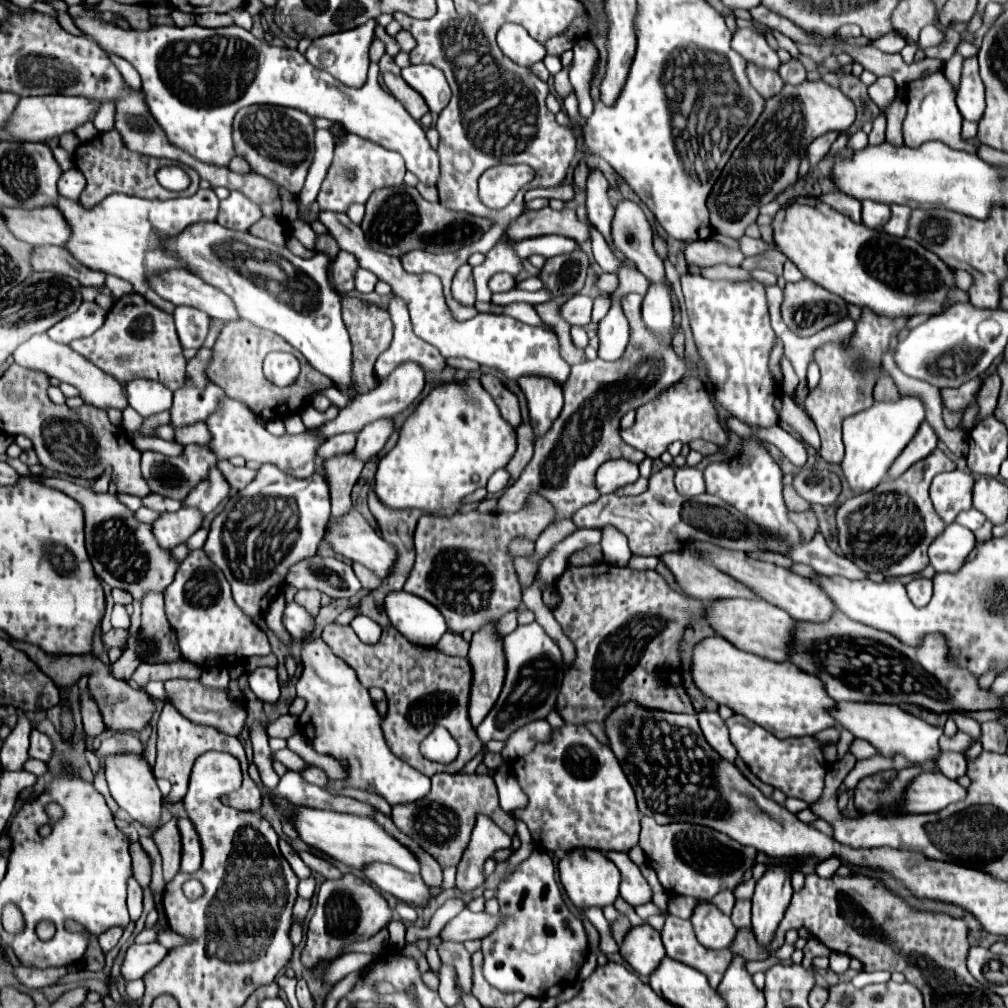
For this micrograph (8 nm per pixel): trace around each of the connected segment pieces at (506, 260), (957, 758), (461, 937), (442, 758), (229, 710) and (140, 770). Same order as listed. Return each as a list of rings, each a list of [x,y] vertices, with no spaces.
[[[506,236],[498,240],[498,244],[486,254],[486,260],[472,268],[474,284],[476,284],[476,300],[490,302],[492,293],[488,290],[488,280],[496,272],[508,272],[512,276],[518,276],[522,270],[522,258],[514,250],[514,242]]]
[[[942,752],[942,754],[938,756],[938,760],[936,760],[936,768],[938,768],[944,776],[948,776],[948,778],[952,778],[952,780],[958,780],[960,776],[966,774],[968,762],[966,762],[964,754],[958,754],[958,752]]]
[[[464,908],[456,918],[452,918],[446,928],[440,932],[442,940],[452,942],[466,942],[466,940],[482,940],[484,936],[492,934],[498,926],[502,926],[506,918],[502,914],[490,916],[488,912],[470,912]]]
[[[436,728],[424,742],[422,742],[422,754],[428,760],[450,764],[458,756],[458,744],[452,740],[450,732],[446,728]]]
[[[168,680],[168,682],[164,682],[164,686],[166,686],[166,692],[168,692],[168,702],[172,702],[178,708],[178,712],[182,716],[186,716],[188,720],[220,728],[228,736],[240,734],[240,730],[244,726],[244,720],[246,720],[246,710],[240,704],[230,702],[228,690],[222,690],[222,692],[206,690],[198,684],[198,680]]]
[[[114,754],[114,756],[108,756],[106,758],[106,782],[108,782],[110,794],[116,800],[116,804],[120,808],[124,808],[130,814],[132,820],[136,820],[138,824],[148,828],[152,832],[152,836],[154,836],[161,828],[163,796],[161,796],[162,793],[156,786],[154,774],[152,774],[150,766],[146,764],[146,760],[142,756],[138,756],[138,754],[126,754],[126,756]]]

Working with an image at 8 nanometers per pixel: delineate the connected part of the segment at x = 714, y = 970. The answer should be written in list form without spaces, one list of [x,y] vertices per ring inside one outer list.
[[[666,916],[666,924],[662,928],[662,942],[666,954],[682,964],[698,968],[710,982],[710,986],[717,987],[732,961],[734,955],[729,949],[708,950],[704,948],[694,934],[692,922],[682,920],[676,916]]]

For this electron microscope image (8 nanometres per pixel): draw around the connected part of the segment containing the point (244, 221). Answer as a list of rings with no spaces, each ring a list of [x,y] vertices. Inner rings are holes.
[[[234,190],[226,200],[220,202],[218,224],[232,230],[248,230],[256,220],[260,220],[260,208],[250,202],[242,192]]]

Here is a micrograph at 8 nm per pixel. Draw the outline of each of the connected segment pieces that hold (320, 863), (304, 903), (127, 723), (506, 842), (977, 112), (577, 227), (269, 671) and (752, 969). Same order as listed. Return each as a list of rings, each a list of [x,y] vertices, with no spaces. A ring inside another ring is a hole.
[[[300,852],[300,858],[304,860],[304,864],[310,868],[310,870],[314,870],[314,872],[318,872],[318,874],[322,874],[324,878],[336,878],[336,876],[342,876],[342,872],[336,868],[336,866],[332,866],[330,862],[326,862],[326,860],[322,860],[322,858],[318,858],[318,856],[314,856],[312,852]]]
[[[298,898],[298,900],[296,900],[296,906],[294,906],[294,916],[292,916],[292,918],[294,918],[294,922],[298,922],[298,924],[304,924],[308,910],[310,910],[310,900]]]
[[[102,662],[92,664],[92,672],[88,676],[88,688],[90,688],[90,694],[96,700],[98,708],[102,710],[104,724],[118,726],[118,732],[120,730],[144,730],[156,710],[152,698],[146,692],[132,688],[128,682],[120,682],[116,678],[112,678],[110,668],[104,666]]]
[[[480,814],[476,818],[470,844],[462,854],[462,860],[458,864],[458,874],[456,874],[456,888],[462,892],[472,892],[480,888],[486,878],[484,878],[484,862],[490,858],[494,852],[510,848],[512,840],[508,834],[504,834],[488,816]]]
[[[977,56],[964,60],[956,104],[958,104],[958,110],[962,112],[964,120],[980,122],[980,118],[984,114],[984,84],[978,74]]]
[[[572,208],[564,210],[528,210],[508,228],[506,236],[512,236],[512,240],[520,242],[524,238],[534,236],[546,236],[546,234],[562,234],[566,238],[572,238],[576,244],[584,244],[590,240],[590,226],[586,220],[576,220],[576,212]]]
[[[256,668],[248,676],[252,692],[264,703],[274,704],[280,697],[276,668]]]
[[[772,954],[765,961],[746,961],[746,969],[747,971],[753,975],[757,972],[765,972],[768,968],[772,966],[782,963],[774,954]]]

